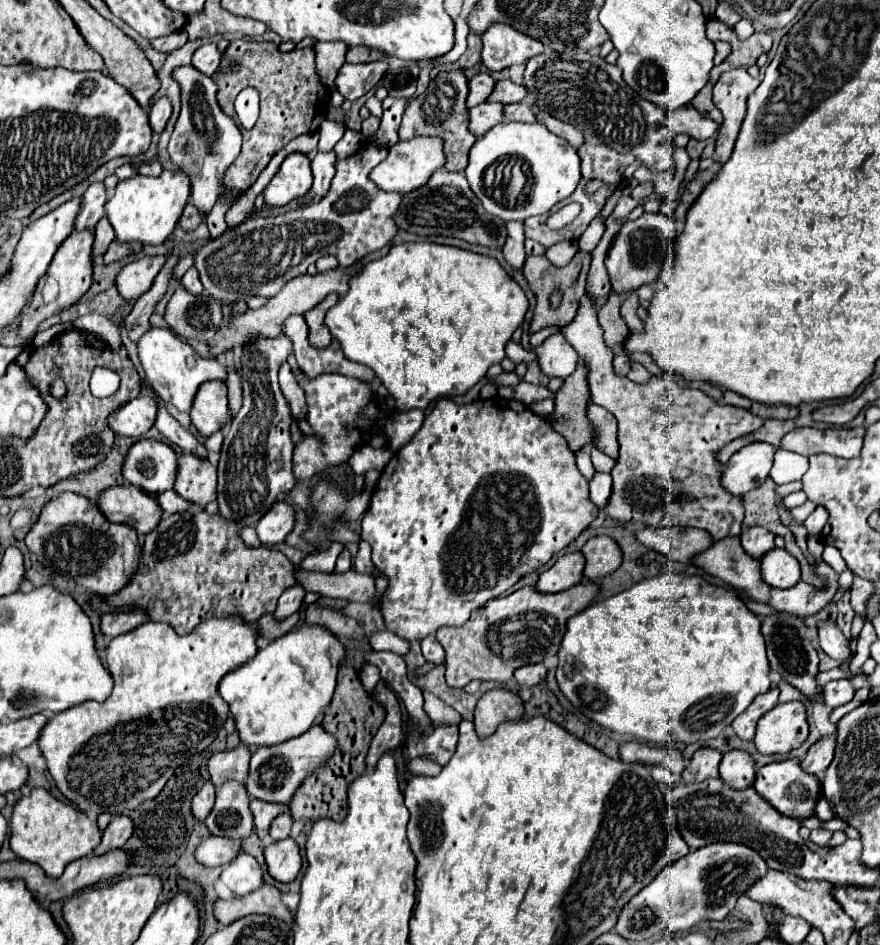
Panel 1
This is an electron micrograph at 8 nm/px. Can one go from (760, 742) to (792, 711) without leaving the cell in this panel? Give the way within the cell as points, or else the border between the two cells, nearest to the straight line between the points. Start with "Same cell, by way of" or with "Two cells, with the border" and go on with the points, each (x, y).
Same cell, by way of (778, 729)

